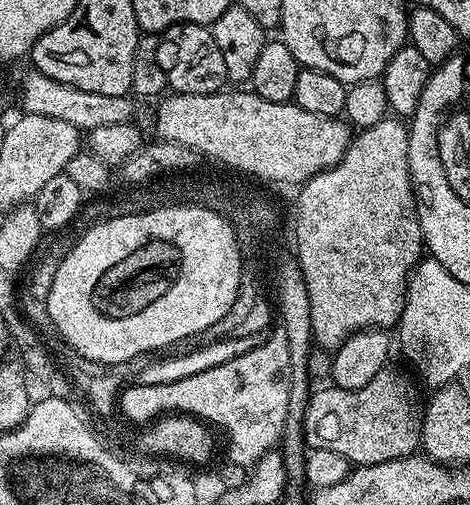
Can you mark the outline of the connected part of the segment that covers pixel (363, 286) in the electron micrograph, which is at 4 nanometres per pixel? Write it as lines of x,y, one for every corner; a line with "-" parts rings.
386,116
371,128
354,133
351,144
339,164
328,166
311,180
307,180
300,187
301,195
297,198
297,255
295,261
303,272
303,280
307,284
307,296
311,304
311,328
313,340
318,347
335,352
352,334
358,330
372,330
374,328
393,328
401,320
401,313
405,307
405,288
409,284
409,276
413,267
423,258
423,239
421,225
417,219
417,201
413,199
413,185
409,175
409,128
400,117

